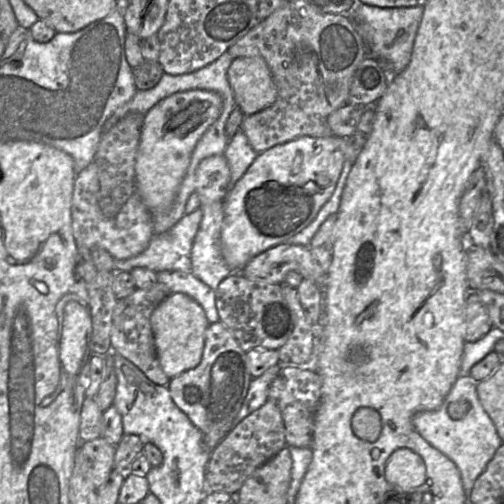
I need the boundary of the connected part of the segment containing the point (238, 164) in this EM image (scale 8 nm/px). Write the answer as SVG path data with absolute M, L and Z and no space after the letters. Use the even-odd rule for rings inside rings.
M240 129L229 141L226 147L225 156L231 177L229 181L229 191L236 182L243 176L253 163L258 153L253 150L244 132Z

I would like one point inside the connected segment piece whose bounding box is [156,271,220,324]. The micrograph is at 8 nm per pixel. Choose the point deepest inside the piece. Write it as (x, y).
(187, 283)

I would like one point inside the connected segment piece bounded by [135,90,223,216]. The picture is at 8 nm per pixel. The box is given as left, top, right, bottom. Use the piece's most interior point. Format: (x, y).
(172, 128)

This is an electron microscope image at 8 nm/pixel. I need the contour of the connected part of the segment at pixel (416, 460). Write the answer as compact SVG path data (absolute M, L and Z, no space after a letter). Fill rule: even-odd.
M407 448L395 450L386 463L385 478L396 491L388 492L391 497L405 497L417 491L425 482L426 469L422 458Z

